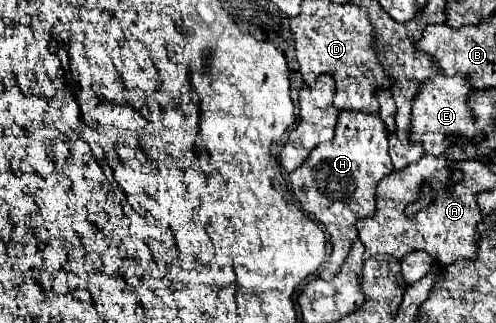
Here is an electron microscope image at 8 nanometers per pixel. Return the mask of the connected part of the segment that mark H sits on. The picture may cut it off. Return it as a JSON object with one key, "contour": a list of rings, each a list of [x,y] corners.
{"contour":[[[342,111],[336,135],[328,143],[320,143],[310,151],[306,161],[290,173],[290,185],[302,211],[320,221],[328,231],[332,255],[328,257],[320,277],[334,277],[344,265],[352,243],[358,239],[356,223],[376,213],[376,187],[382,177],[394,171],[388,155],[388,131],[378,115],[360,111]]]}

